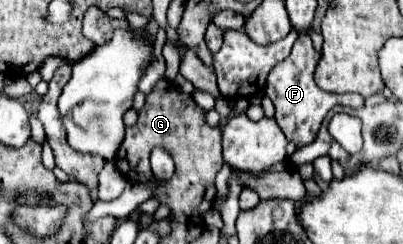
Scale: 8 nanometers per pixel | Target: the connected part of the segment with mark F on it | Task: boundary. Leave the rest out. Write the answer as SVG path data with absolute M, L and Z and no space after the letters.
M304 32L299 34L294 49L290 57L286 57L286 61L278 63L270 75L268 75L268 83L266 83L266 95L272 99L276 113L274 113L274 121L278 123L278 127L284 131L284 135L288 139L294 139L297 148L308 145L314 141L322 119L326 117L326 111L330 111L337 105L349 106L359 109L364 105L365 99L358 93L350 93L350 95L338 95L338 93L328 93L322 91L316 83L314 83L314 69L320 61L320 53L314 49L314 45L310 36Z

